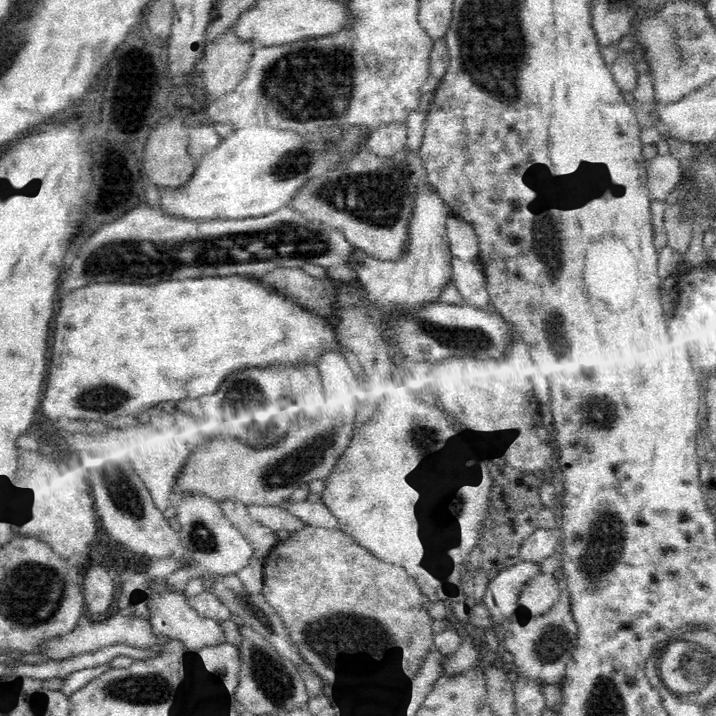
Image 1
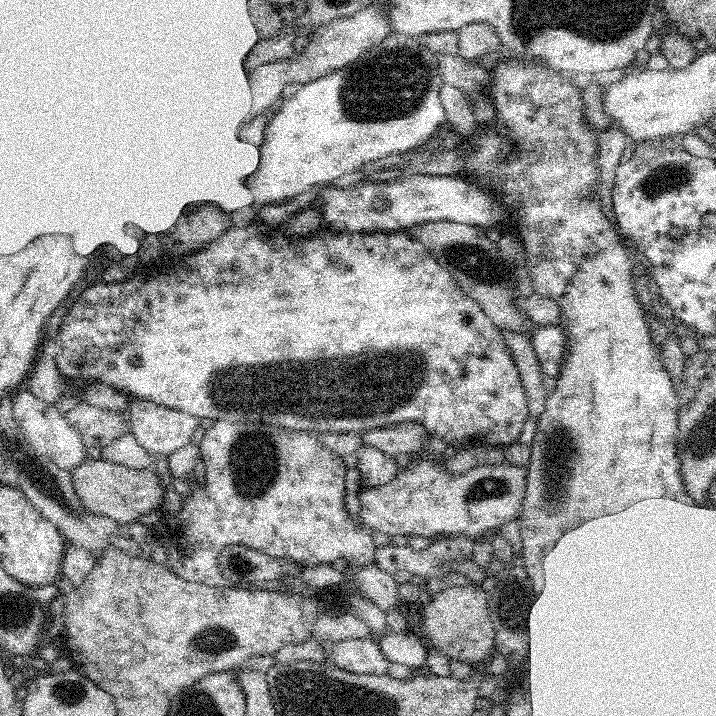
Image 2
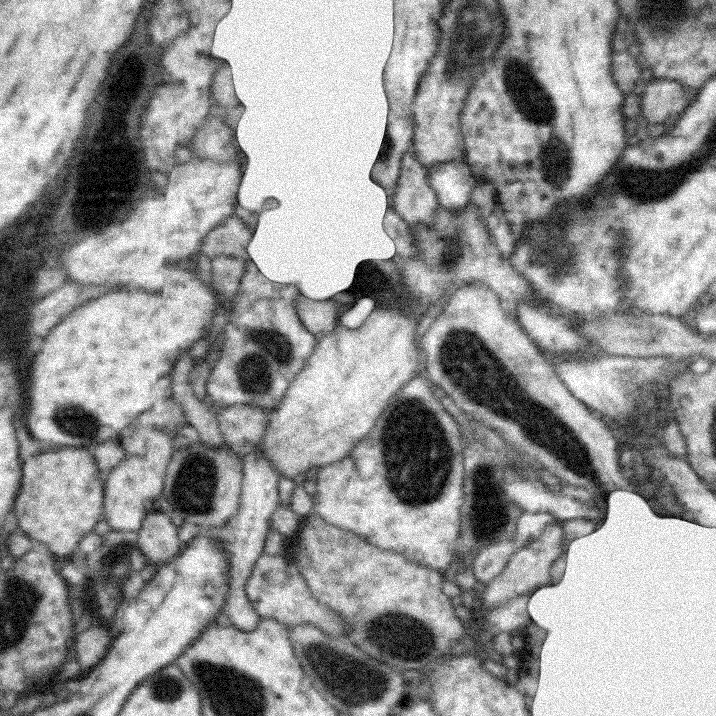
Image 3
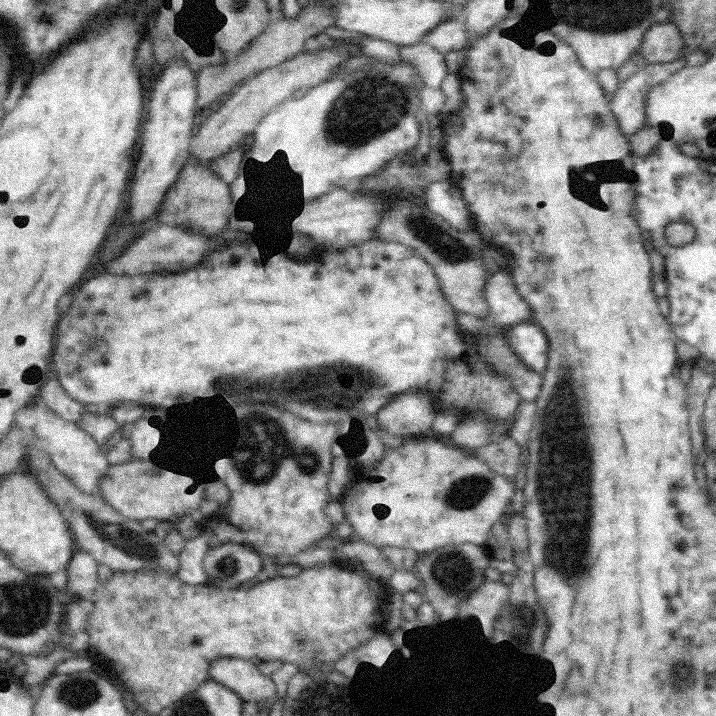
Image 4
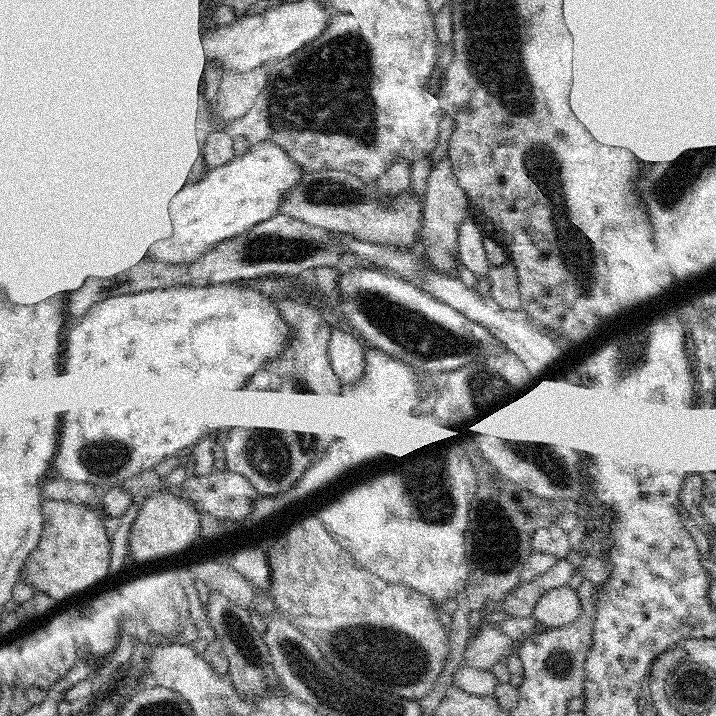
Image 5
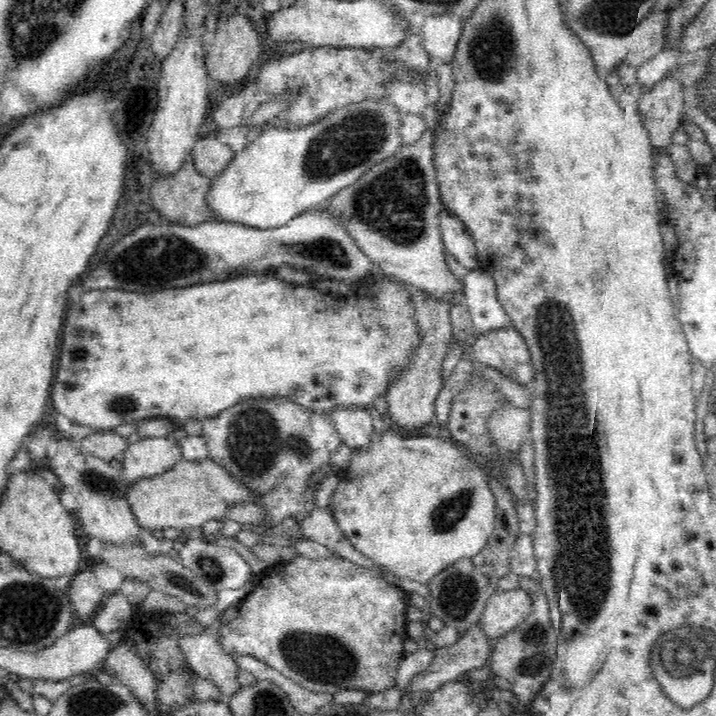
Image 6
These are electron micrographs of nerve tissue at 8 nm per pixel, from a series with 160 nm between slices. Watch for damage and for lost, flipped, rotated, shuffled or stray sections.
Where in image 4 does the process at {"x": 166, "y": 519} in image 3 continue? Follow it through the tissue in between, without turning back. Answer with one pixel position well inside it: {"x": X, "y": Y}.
{"x": 241, "y": 676}

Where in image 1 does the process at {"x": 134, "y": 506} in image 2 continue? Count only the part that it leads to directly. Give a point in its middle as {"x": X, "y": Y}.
{"x": 226, "y": 471}

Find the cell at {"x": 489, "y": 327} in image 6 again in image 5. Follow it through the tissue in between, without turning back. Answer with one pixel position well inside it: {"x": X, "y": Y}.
{"x": 475, "y": 259}

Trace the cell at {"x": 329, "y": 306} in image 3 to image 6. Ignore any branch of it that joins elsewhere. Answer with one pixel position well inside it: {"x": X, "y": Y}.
{"x": 355, "y": 427}

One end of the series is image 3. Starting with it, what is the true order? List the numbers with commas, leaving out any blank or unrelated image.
3, 5, 1, 6, 4, 2

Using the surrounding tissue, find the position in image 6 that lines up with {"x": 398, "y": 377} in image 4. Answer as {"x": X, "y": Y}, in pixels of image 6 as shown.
{"x": 397, "y": 389}

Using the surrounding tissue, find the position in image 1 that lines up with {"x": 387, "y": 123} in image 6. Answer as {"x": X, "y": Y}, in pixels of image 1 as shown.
{"x": 381, "y": 113}

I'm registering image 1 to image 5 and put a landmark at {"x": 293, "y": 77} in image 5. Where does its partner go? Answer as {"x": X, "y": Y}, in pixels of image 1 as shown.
{"x": 277, "y": 72}

